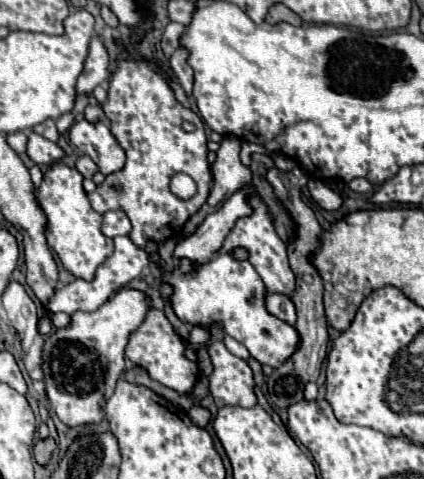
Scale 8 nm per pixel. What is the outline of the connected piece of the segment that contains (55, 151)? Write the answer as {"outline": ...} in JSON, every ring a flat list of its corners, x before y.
{"outline":[[29,132,27,154,35,164,45,164,45,166,59,162,65,156,63,148,57,142,51,142,51,140,35,134,35,132]]}

